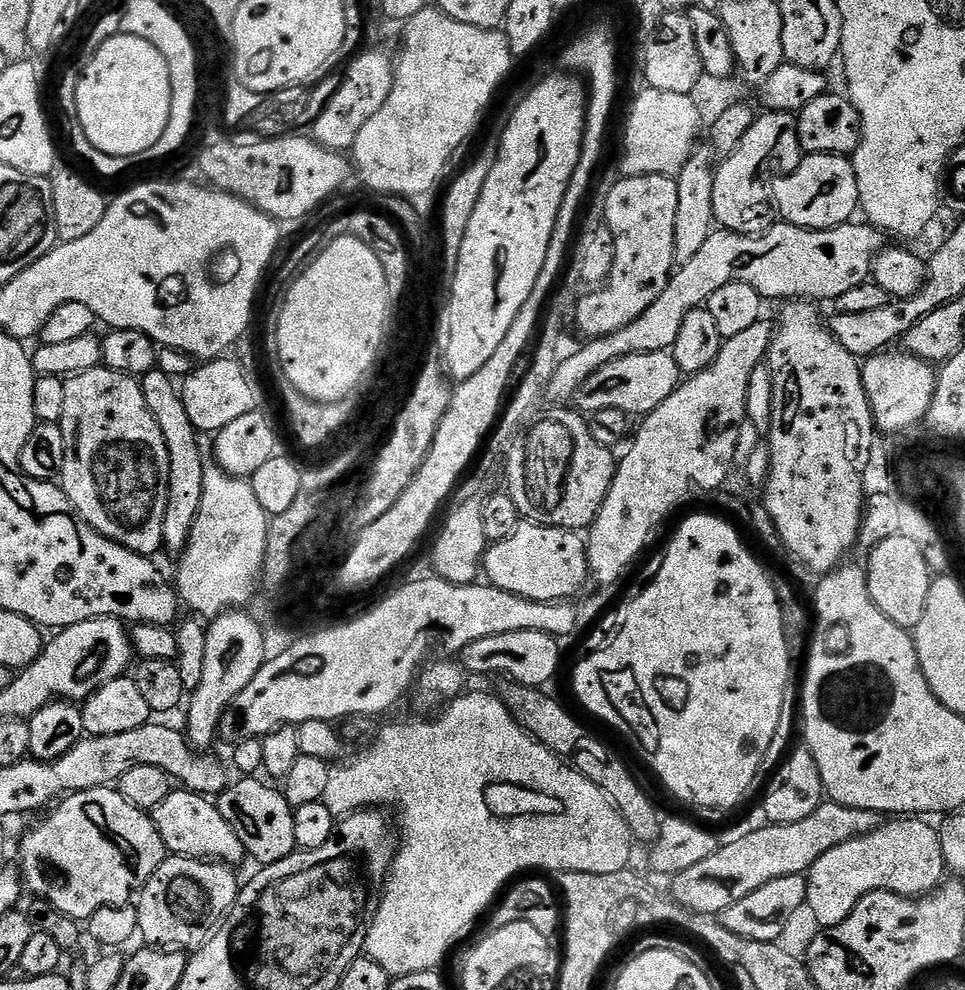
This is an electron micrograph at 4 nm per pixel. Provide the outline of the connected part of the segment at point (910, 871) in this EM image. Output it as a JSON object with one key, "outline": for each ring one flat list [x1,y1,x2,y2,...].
{"outline":[[892,818,881,823,870,834,862,834,848,842,842,842,840,846,834,846,834,850,826,850,818,862,806,874,808,882,807,911,812,911,814,919,820,923,821,929,830,926,838,926,854,910,856,903,866,894,871,892,893,892,899,896,917,897,933,892,945,879,946,865,942,854,942,842,939,831,928,825,924,818]]}

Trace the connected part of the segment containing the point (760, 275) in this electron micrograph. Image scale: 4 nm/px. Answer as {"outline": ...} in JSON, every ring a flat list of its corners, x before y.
{"outline":[[776,222,758,236,713,230,710,238,706,238,705,244,698,249,698,254,673,271,666,290,658,302,646,310,646,314,638,314,630,326,614,330,614,334,589,339,577,352,570,353,561,364,555,365,546,389,547,398,549,396,552,402,571,401,590,374,620,356,669,351,676,344,678,330,682,330,686,314,695,308,705,307,710,294,729,282,746,282,746,286,754,286,754,290,758,290,758,294,768,302,791,302,805,298,812,302,834,302,846,294,846,290,869,283,872,263,882,247,882,236,873,225,856,223,849,222,837,228,814,232,810,228]]}

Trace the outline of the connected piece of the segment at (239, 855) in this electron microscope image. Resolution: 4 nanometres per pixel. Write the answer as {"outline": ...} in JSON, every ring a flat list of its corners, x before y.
{"outline":[[173,790,150,815,165,849,173,856,188,856,191,860,211,860,229,866,237,866,246,860,246,853,238,834,226,818,216,809,209,797,198,792]]}

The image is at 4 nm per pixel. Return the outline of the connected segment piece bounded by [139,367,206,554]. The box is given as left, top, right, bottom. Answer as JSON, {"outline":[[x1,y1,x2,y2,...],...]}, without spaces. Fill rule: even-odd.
{"outline":[[155,367,139,377,139,381,142,398,146,398,146,406,150,414,154,414,154,422,158,422,162,438,166,438,166,450,170,458,166,514,162,518,163,551,179,554,188,546,194,518,198,518,198,506,202,506,202,482,206,471,204,452,200,449,202,436,197,432,194,422,190,422,190,414,186,414,186,402,182,402,180,388,173,376]]}

